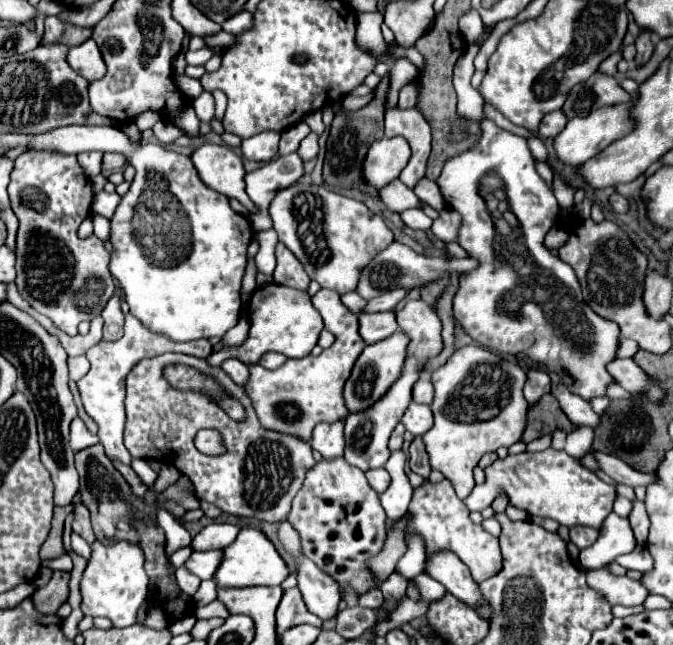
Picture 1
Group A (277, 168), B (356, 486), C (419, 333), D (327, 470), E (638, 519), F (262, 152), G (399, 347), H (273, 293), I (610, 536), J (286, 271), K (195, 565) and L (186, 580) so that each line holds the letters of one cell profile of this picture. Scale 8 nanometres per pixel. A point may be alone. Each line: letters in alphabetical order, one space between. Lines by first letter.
A
B D
C
E
F
G
H
I
J
K
L

